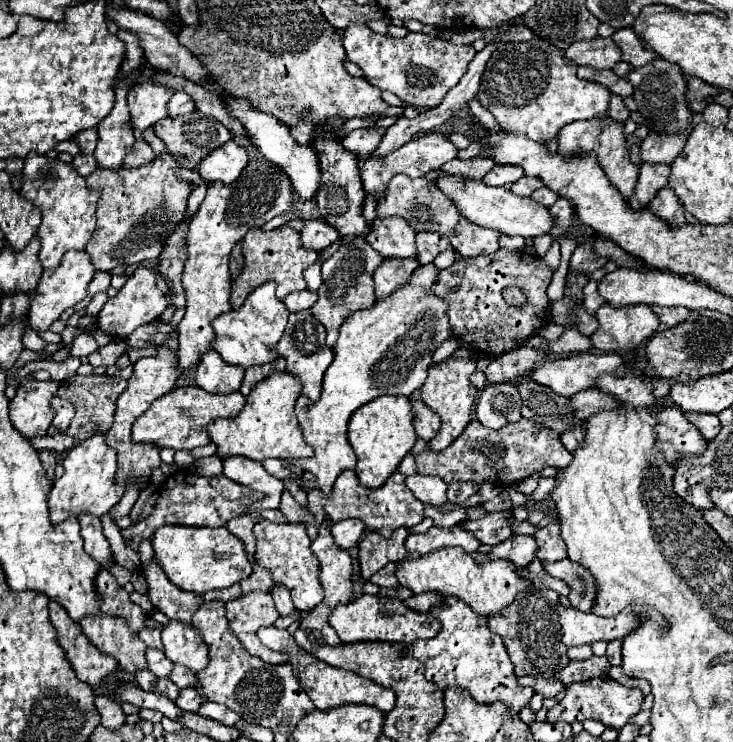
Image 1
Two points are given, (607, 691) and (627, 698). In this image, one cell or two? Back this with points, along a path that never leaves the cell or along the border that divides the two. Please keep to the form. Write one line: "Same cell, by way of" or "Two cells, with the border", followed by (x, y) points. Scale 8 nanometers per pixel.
Same cell, by way of (618, 701)

